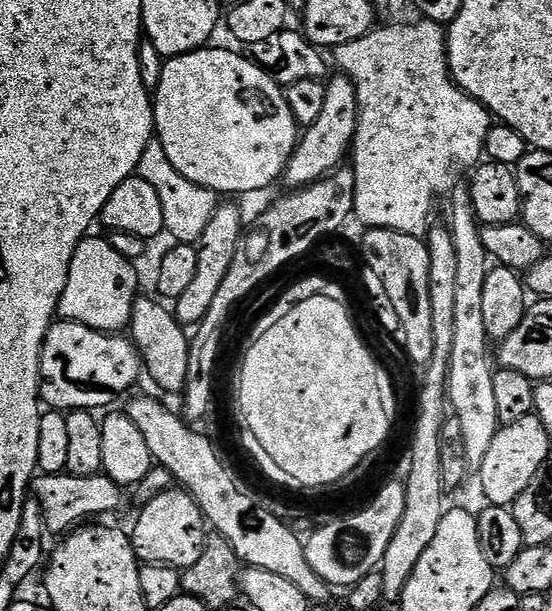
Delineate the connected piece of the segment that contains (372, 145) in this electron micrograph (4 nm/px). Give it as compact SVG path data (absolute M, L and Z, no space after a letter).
M437 22L420 23L420 26L391 26L388 30L376 28L361 40L333 50L336 64L355 86L359 101L359 127L353 143L354 217L362 225L395 226L417 238L423 238L432 225L431 205L435 197L450 195L459 170L474 167L484 157L485 140L493 125L491 113L455 85L447 65L447 30Z

